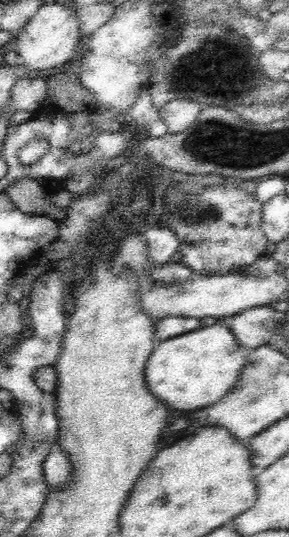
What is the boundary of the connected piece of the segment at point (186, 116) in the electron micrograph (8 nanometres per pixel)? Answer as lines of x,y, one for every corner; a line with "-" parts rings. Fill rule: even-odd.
173,99
158,110
168,133
182,133
197,119
203,107
189,99

